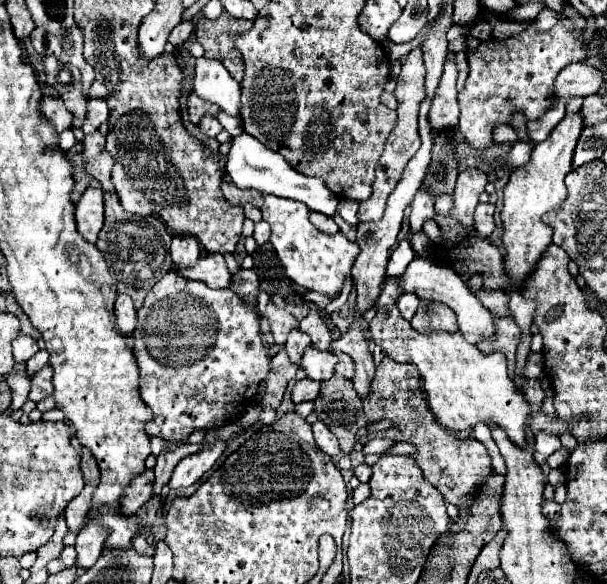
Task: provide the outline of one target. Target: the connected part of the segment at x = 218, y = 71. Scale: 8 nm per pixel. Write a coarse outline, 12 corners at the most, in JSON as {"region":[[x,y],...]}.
{"region":[[196,60],[194,92],[240,118],[240,84],[218,60]]}

